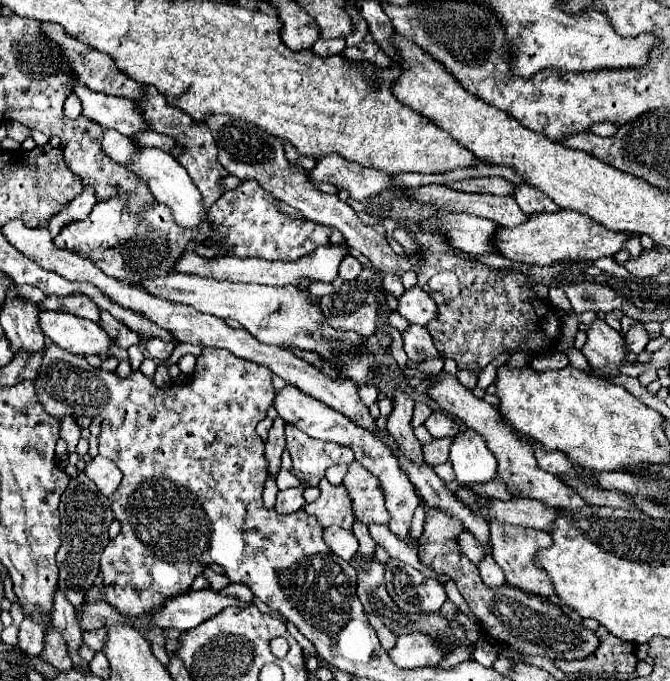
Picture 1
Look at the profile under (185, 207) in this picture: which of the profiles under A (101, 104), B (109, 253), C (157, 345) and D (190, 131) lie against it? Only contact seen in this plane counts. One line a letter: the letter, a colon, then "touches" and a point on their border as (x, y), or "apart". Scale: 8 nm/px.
A: touches (116, 130)
B: touches (175, 219)
C: apart
D: touches (192, 181)

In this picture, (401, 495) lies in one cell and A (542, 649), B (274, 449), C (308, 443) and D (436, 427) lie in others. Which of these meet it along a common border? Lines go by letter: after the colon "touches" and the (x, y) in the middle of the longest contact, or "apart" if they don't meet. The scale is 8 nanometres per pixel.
A: touches (420, 545)
B: touches (283, 419)
C: touches (323, 440)
D: apart

